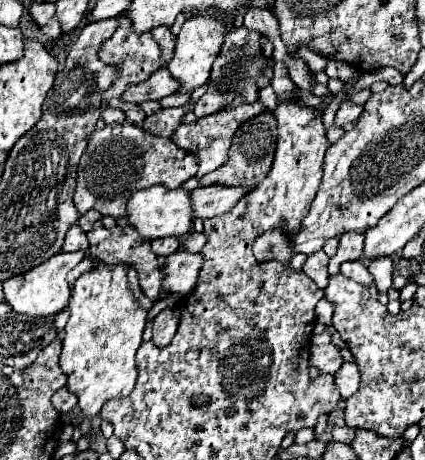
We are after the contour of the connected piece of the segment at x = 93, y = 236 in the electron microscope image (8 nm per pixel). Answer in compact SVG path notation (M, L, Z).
M95 223L93 231L87 233L87 239L89 239L89 255L103 261L105 265L117 265L117 263L131 263L135 265L137 269L137 275L139 275L139 285L143 289L143 293L151 299L151 301L157 301L159 299L159 293L161 293L161 287L163 287L163 279L165 279L165 273L157 271L159 263L157 263L157 255L151 251L151 239L147 237L141 237L133 227L127 225L127 233L113 233L109 229L105 229L101 223Z

